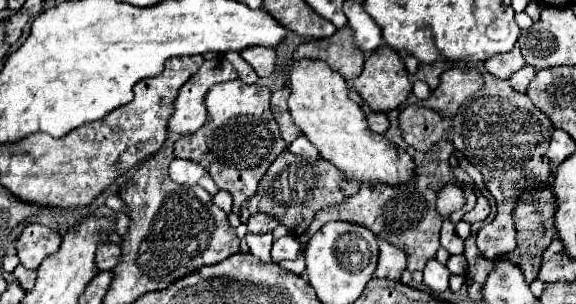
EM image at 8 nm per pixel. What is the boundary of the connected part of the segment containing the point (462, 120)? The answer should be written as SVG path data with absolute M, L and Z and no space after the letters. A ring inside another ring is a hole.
M483 70L485 86L469 98L453 120L439 118L433 110L401 110L399 112L399 130L403 140L413 146L417 152L425 154L439 140L449 140L463 156L483 174L487 190L497 200L497 216L491 224L483 226L477 232L477 248L485 258L499 260L517 248L517 230L513 222L513 210L519 204L523 192L531 192L529 184L543 184L553 176L553 164L547 158L547 146L551 142L551 134L555 126L537 110L527 94L519 94L511 88L509 80L495 78L487 70Z

